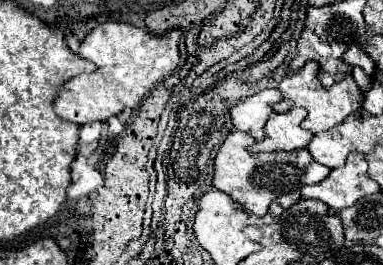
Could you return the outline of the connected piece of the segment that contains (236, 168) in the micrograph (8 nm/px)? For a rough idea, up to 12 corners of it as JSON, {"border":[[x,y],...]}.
{"border":[[231,131],[213,185],[263,217],[279,195],[331,169],[307,149],[245,151]]}

